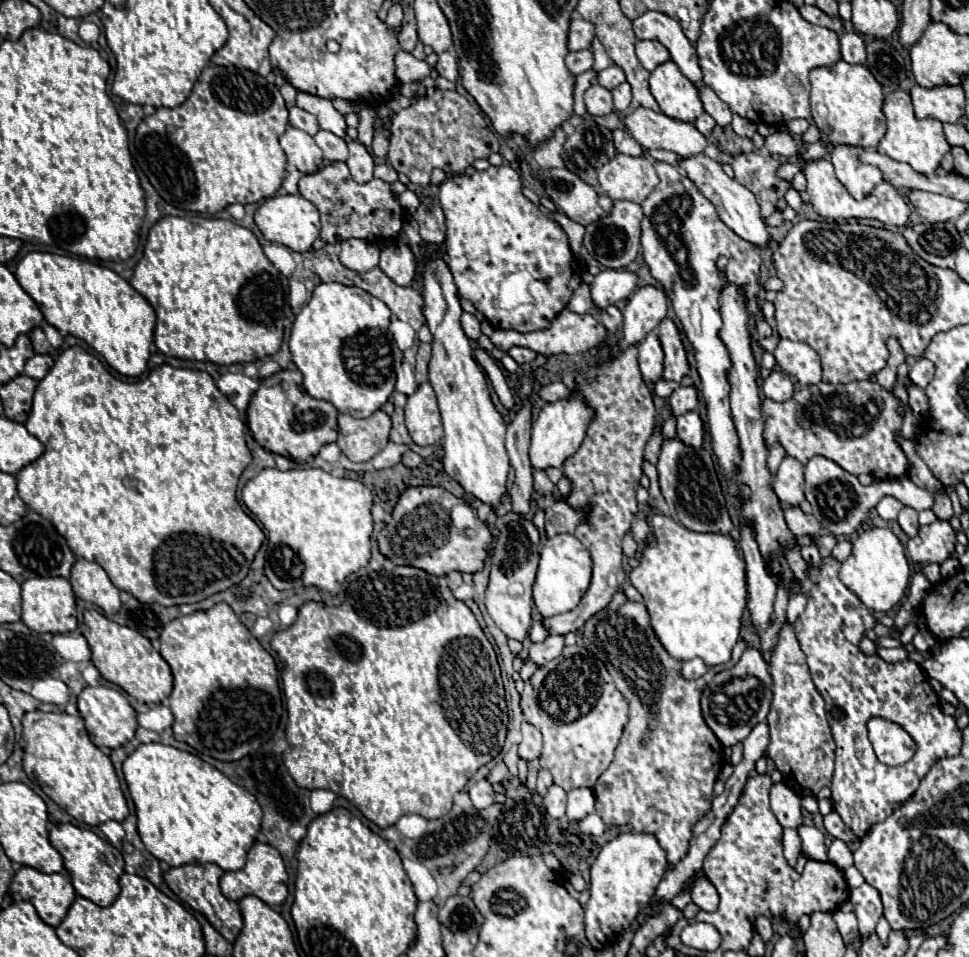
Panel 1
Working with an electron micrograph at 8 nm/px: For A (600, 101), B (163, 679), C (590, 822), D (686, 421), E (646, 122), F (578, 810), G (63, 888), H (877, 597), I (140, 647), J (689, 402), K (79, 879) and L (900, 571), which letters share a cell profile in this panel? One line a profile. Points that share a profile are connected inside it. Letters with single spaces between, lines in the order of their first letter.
A
B I
C
D
E
F
G
H L
J
K

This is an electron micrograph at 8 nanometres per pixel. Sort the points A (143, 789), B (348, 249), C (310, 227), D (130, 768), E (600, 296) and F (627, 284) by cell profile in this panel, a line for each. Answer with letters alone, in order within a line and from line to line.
A D
B
C
E F

